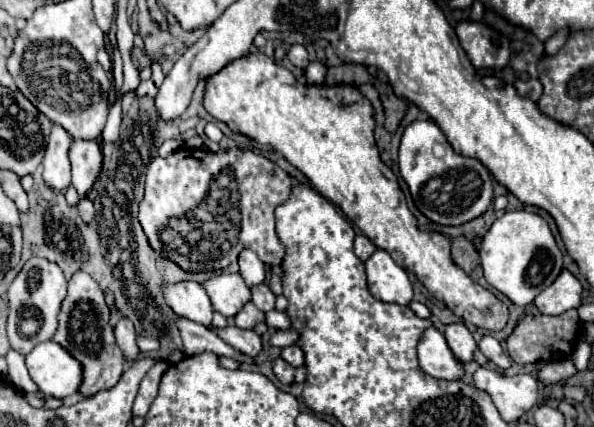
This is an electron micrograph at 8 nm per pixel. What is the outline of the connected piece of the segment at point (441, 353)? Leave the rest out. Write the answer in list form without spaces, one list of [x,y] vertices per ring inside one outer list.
[[[434,327],[426,329],[418,343],[418,361],[422,371],[434,379],[458,381],[466,373],[464,363],[454,357],[444,335]]]

